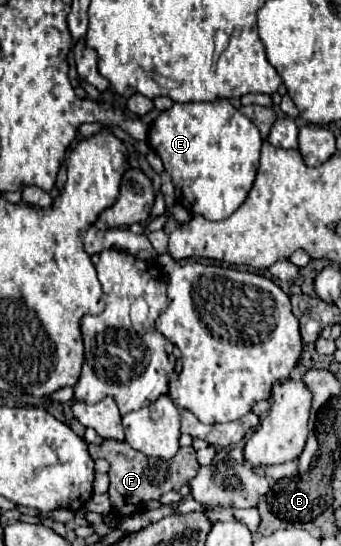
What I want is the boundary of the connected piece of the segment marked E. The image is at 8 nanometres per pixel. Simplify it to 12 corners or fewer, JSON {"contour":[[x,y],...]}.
{"contour":[[229,100],[149,128],[177,202],[211,222],[247,198],[261,134]]}

